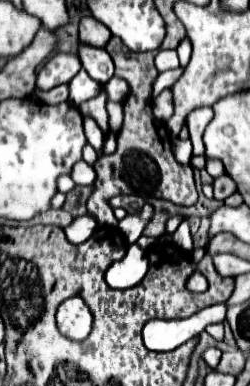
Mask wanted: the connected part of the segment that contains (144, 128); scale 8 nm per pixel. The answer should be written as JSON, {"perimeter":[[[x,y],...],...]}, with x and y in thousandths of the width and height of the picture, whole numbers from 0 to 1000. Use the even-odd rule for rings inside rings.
{"perimeter":[[[456,96],[432,101],[416,127],[448,137],[456,194],[488,199],[512,215],[520,236],[496,262],[496,319],[464,360],[472,370],[464,391],[448,402],[400,402],[376,422],[384,469],[376,469],[376,495],[344,521],[352,552],[396,580],[468,585],[472,570],[456,560],[436,521],[472,500],[640,510],[688,526],[784,526],[792,500],[776,484],[768,433],[728,427],[696,412],[664,324],[608,303],[608,215],[632,199],[632,184],[616,179],[616,142],[632,132],[544,137],[544,132],[520,132],[480,101],[456,101]]]}

